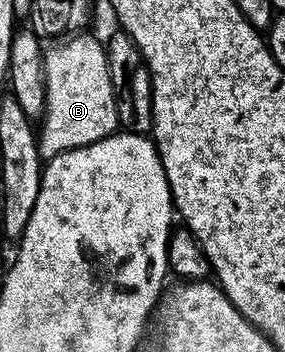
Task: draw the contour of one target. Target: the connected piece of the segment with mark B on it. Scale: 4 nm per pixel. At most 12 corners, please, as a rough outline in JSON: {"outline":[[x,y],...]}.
{"outline":[[103,41],[42,57],[43,161],[120,128]]}

